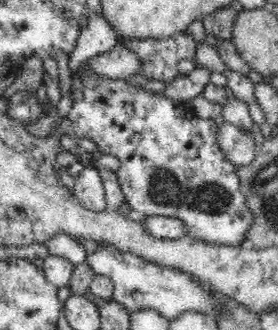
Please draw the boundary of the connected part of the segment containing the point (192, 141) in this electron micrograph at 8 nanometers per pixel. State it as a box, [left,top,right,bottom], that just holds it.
[68,73,253,247]

